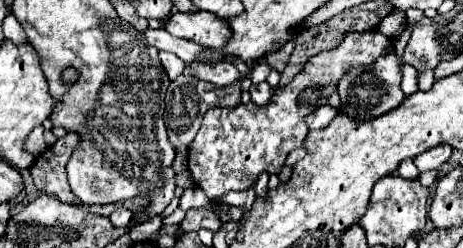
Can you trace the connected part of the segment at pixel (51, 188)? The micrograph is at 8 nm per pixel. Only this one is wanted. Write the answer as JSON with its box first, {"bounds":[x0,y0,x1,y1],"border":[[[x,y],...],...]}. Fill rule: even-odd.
{"bounds":[29,132,77,204],"border":[[[69,132],[63,140],[57,140],[57,144],[49,146],[43,154],[39,154],[29,168],[33,182],[41,192],[55,194],[61,202],[67,202],[67,204],[77,204],[77,198],[71,194],[71,188],[65,176],[67,152],[75,144],[77,144],[75,134]]]}

